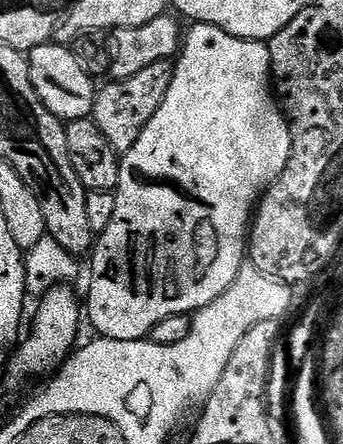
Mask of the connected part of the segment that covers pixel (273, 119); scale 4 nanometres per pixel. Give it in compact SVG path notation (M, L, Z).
M197 22L187 27L182 38L180 53L175 59L174 80L170 84L170 92L166 92L166 100L162 100L162 108L154 112L150 124L138 136L138 144L130 148L120 159L120 175L114 191L116 207L114 220L110 220L110 228L99 235L100 267L93 272L92 287L86 294L86 310L92 313L92 326L101 338L110 340L147 339L152 329L162 320L170 320L170 316L179 314L193 315L197 310L206 308L218 296L222 296L236 282L238 272L246 264L246 247L250 242L250 227L254 211L268 187L273 186L282 176L292 151L292 133L279 101L274 97L274 79L272 77L272 61L267 45L263 42L251 42L238 36L230 36L222 32L222 28L214 28L210 24Z

